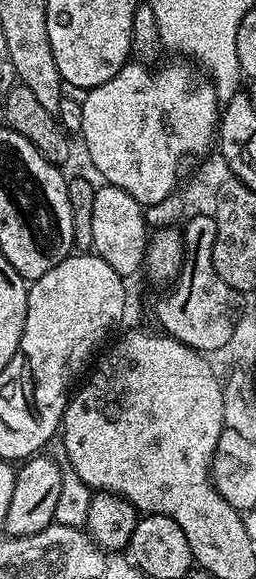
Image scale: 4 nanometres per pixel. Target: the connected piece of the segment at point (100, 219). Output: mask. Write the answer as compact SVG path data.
M102 183L95 191L95 207L91 210L91 242L92 251L115 274L129 278L132 272L140 273L145 263L145 248L149 245L150 229L145 222L145 208L127 190L119 190L119 186Z

